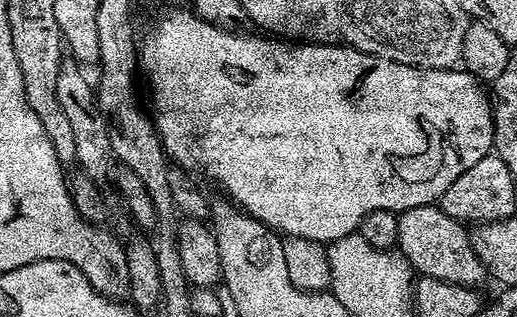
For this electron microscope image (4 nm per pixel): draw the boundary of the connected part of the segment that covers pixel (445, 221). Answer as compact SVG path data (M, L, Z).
M434 204L416 206L397 213L397 217L397 251L405 256L406 261L418 276L447 280L469 288L474 288L482 279L487 279L486 268L479 262L472 250L470 232L459 221L444 214L441 207Z

